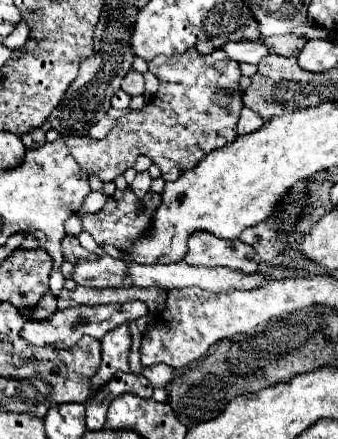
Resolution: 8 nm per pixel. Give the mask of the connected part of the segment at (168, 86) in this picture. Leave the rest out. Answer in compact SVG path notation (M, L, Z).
M188 49L182 55L166 57L158 55L148 63L148 71L156 75L160 81L158 93L138 111L130 111L128 115L118 119L118 125L104 137L104 139L92 139L92 137L66 137L66 145L78 165L86 173L98 175L102 181L114 181L118 175L122 175L126 169L134 167L136 157L146 155L156 163L162 171L164 181L176 181L184 171L196 167L210 151L220 149L236 139L236 123L242 111L242 89L240 89L240 65L230 61L222 49L214 49L208 55L198 53L196 49Z

